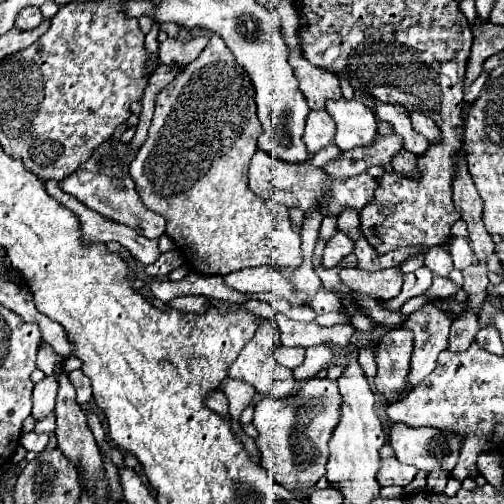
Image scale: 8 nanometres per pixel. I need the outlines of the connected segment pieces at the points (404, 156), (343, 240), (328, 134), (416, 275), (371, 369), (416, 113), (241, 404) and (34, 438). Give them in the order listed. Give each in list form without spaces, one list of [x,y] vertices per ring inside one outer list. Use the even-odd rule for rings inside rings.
[[[401,150],[397,156],[393,156],[391,166],[395,172],[401,172],[401,174],[413,174],[413,176],[419,174],[417,156],[413,156],[413,152],[407,152],[407,150]]]
[[[337,228],[337,232],[333,234],[333,238],[329,238],[329,242],[325,246],[325,252],[323,252],[325,268],[337,266],[337,262],[341,258],[345,258],[351,252],[351,248],[353,248],[353,238]]]
[[[311,110],[307,116],[307,126],[305,126],[305,136],[303,136],[307,150],[315,154],[317,150],[331,144],[333,138],[335,138],[333,118],[325,110]]]
[[[421,266],[417,268],[415,272],[409,272],[405,274],[405,284],[401,288],[401,294],[389,302],[385,302],[385,306],[389,310],[397,310],[401,308],[407,300],[411,300],[413,296],[419,296],[423,294],[429,286],[431,286],[431,280],[433,280],[433,272],[427,268],[427,266]]]
[[[367,346],[365,350],[359,352],[359,364],[361,364],[367,380],[373,382],[373,378],[375,378],[375,356],[373,356],[373,348],[371,346]]]
[[[413,110],[413,112],[411,112],[411,124],[413,124],[413,128],[415,128],[419,134],[423,134],[429,142],[439,142],[439,138],[441,138],[439,128],[437,128],[435,122],[433,122],[427,114],[423,114],[421,110]]]
[[[225,378],[221,382],[221,392],[225,392],[225,396],[229,401],[229,413],[235,422],[239,422],[241,412],[251,404],[251,400],[255,398],[255,392],[251,388],[251,384],[233,380],[233,378]]]
[[[27,432],[21,436],[21,446],[25,450],[33,450],[33,452],[41,452],[47,446],[49,434],[37,434],[37,432]]]

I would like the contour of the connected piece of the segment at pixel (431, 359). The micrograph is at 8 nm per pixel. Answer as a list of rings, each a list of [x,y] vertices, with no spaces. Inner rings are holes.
[[[425,304],[421,310],[409,316],[405,328],[409,328],[415,334],[411,372],[407,376],[407,388],[397,398],[389,400],[389,404],[405,398],[417,384],[421,384],[425,376],[433,372],[439,352],[447,348],[451,320],[449,314],[441,312],[441,308],[437,308],[435,304]]]

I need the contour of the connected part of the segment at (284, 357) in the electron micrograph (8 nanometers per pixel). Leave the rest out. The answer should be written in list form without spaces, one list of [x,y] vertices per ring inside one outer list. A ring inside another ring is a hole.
[[[279,346],[279,350],[275,352],[275,358],[279,360],[281,366],[289,366],[289,368],[297,368],[303,364],[305,360],[305,350],[303,348],[285,348],[285,346]]]

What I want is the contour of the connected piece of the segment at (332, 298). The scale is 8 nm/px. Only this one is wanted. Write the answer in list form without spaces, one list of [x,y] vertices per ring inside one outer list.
[[[323,288],[313,296],[313,300],[309,300],[309,306],[317,312],[317,314],[327,314],[327,312],[339,311],[341,308],[341,300],[335,294],[327,294]]]

